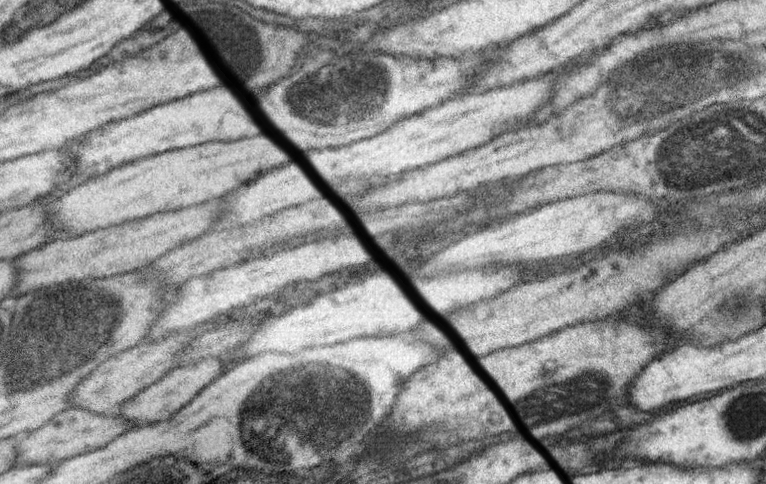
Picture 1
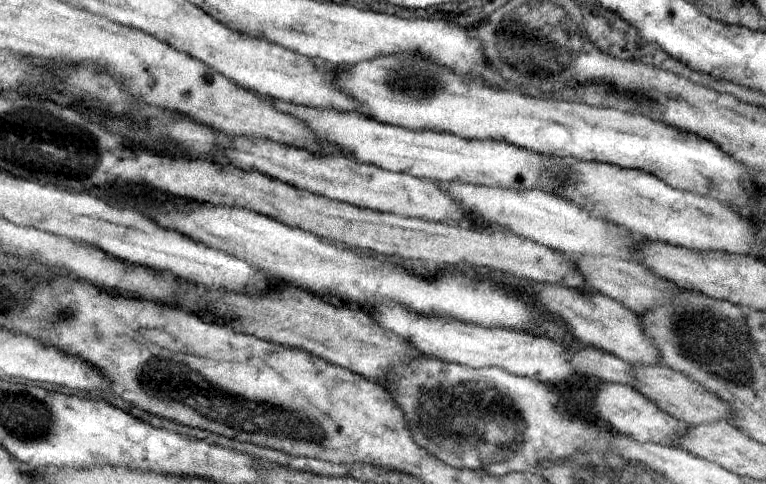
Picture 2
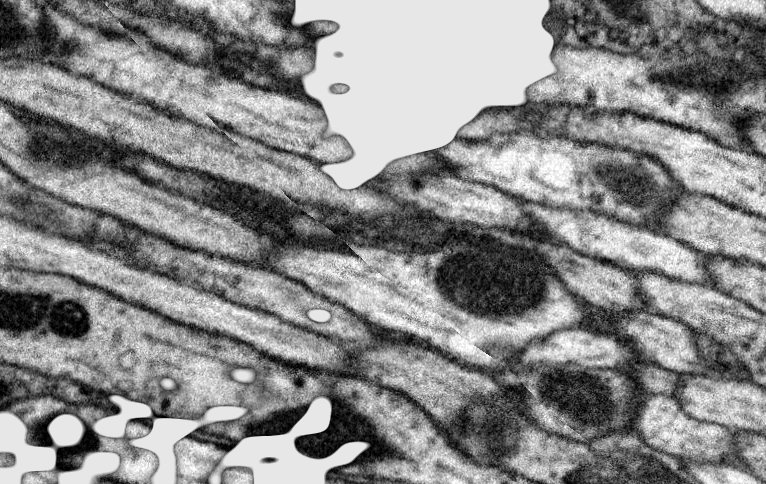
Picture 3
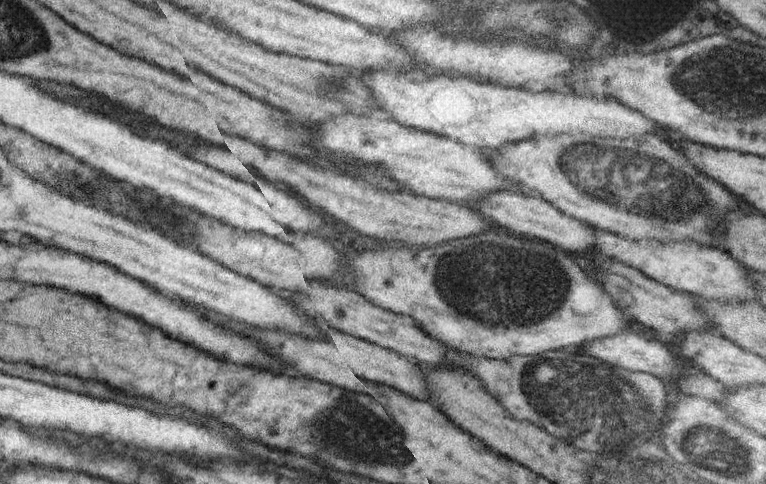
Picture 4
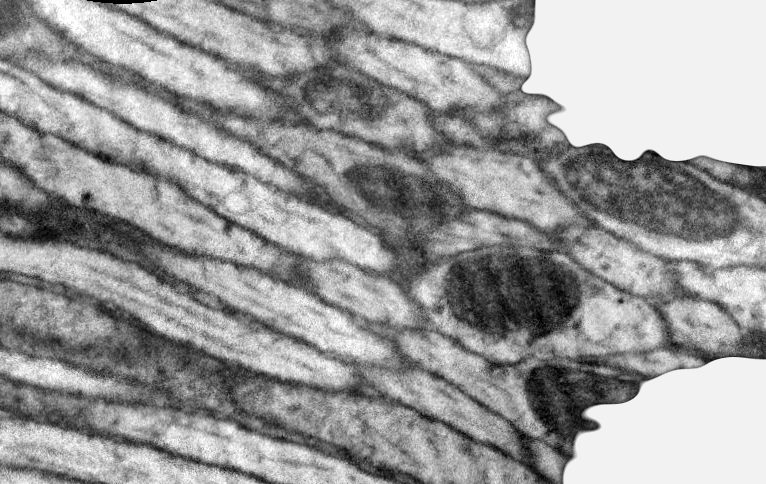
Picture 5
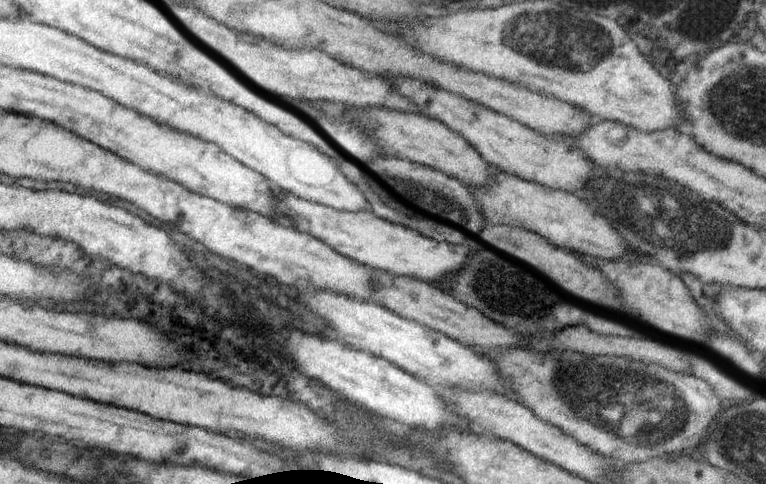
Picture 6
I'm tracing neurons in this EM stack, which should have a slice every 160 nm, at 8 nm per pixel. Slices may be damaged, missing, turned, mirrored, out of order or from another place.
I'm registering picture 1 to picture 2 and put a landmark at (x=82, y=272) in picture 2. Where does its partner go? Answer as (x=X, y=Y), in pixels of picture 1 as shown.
(x=673, y=280)

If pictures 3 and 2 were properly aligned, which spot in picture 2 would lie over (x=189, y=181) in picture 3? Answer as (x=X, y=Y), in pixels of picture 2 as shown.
(x=181, y=173)

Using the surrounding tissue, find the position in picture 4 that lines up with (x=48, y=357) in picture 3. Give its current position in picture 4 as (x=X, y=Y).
(x=45, y=358)

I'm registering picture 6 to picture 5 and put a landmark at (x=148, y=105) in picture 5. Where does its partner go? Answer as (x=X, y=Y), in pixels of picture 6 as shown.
(x=156, y=92)

